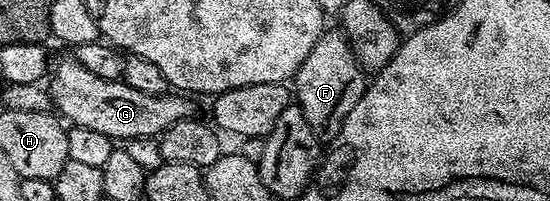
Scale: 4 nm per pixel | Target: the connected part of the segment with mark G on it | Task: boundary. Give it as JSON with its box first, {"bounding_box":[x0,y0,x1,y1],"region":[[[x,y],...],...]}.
{"bounding_box":[48,57,191,141],"region":[[[73,57],[60,60],[55,67],[53,64],[48,75],[48,90],[53,106],[63,120],[71,119],[69,122],[75,127],[96,129],[96,133],[104,133],[115,141],[161,136],[173,123],[191,114],[181,94],[140,93],[140,89],[132,89],[124,81],[96,77],[96,73],[84,69],[84,65],[80,65],[80,61]]]}

